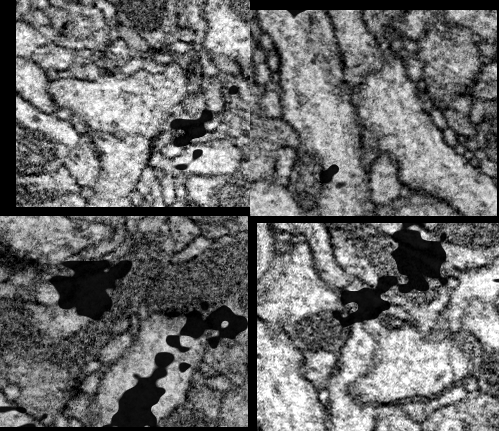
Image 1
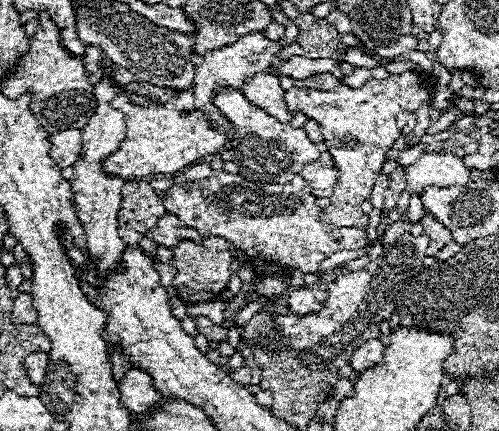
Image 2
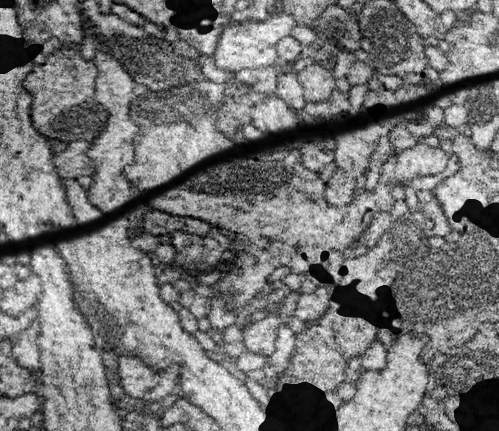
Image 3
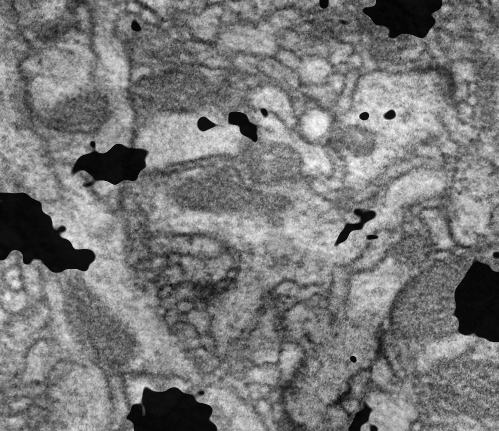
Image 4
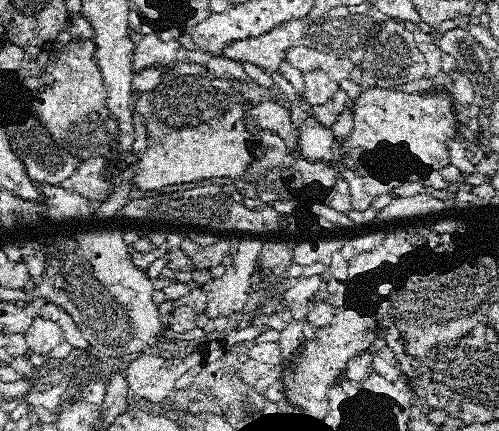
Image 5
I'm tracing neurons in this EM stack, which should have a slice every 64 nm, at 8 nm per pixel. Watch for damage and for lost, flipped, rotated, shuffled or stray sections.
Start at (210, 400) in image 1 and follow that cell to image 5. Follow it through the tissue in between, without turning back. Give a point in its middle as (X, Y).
(471, 414)

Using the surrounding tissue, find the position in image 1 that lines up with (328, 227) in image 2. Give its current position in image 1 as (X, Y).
(77, 223)

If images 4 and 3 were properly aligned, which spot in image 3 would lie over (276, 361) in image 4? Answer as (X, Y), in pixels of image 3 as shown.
(272, 348)

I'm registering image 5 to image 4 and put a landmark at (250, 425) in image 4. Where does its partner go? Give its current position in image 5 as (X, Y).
(249, 405)

